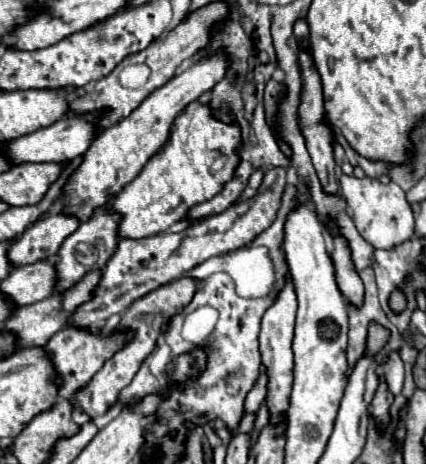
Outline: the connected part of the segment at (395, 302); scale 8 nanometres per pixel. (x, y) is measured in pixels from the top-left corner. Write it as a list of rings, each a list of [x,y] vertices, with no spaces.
[[[396,288],[396,290],[390,294],[388,304],[390,304],[390,310],[392,310],[394,314],[400,314],[400,312],[406,308],[406,304],[408,304],[404,290],[402,290],[402,288]]]

